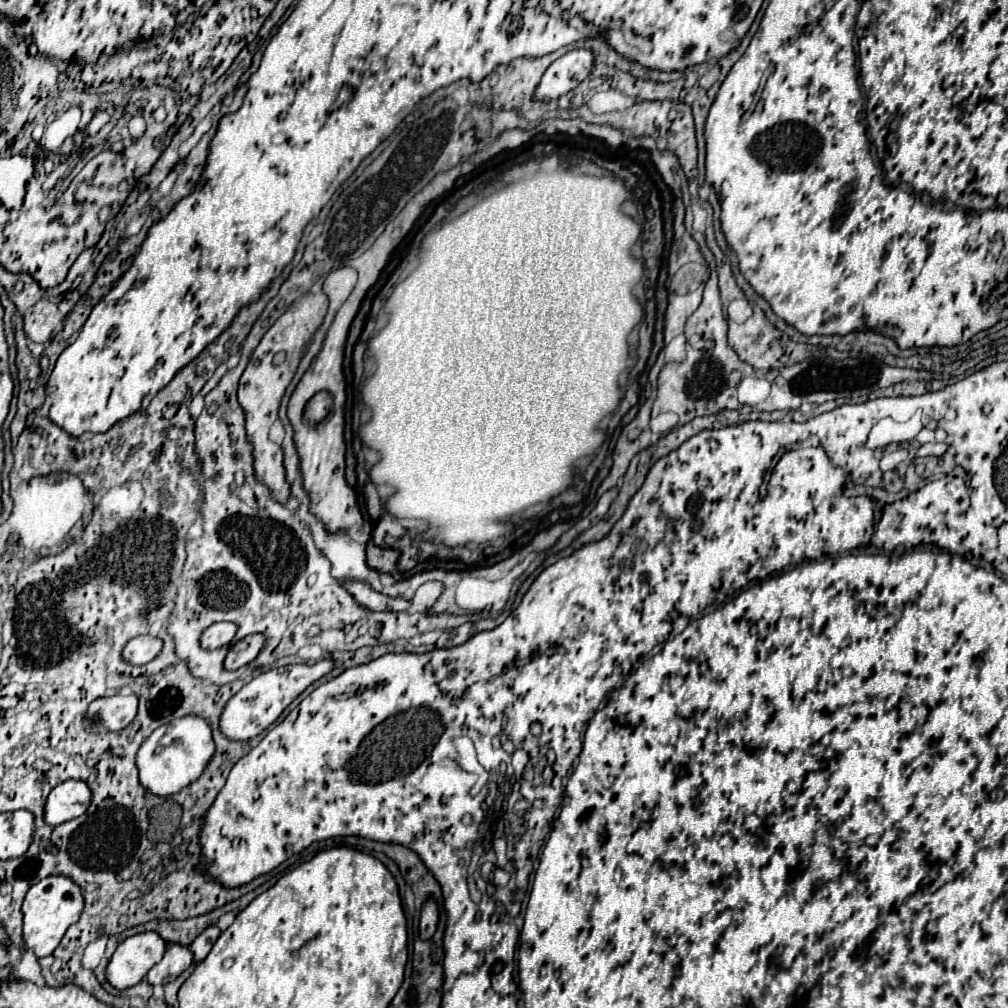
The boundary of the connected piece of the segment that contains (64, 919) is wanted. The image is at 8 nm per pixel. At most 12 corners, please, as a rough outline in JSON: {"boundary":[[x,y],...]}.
{"boundary":[[50,875],[26,893],[24,945],[50,955],[84,911],[82,889]]}

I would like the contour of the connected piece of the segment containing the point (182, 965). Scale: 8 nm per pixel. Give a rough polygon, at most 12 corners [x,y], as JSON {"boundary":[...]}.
{"boundary":[[168,945],[148,971],[150,985],[166,985],[192,965],[186,945]]}

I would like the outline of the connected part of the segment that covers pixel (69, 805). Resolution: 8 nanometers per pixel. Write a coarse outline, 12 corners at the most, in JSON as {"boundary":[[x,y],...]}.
{"boundary":[[86,781],[52,789],[44,819],[60,825],[80,817],[92,801]]}

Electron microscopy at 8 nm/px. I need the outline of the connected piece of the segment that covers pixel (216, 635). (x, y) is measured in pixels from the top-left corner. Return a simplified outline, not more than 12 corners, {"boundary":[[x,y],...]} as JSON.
{"boundary":[[214,623],[202,635],[204,649],[228,645],[236,623]]}

